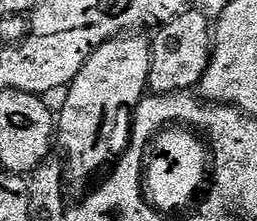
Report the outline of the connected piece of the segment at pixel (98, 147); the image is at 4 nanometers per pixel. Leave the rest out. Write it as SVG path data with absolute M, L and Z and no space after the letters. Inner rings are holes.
M130 32L100 46L64 91L65 103L55 118L55 138L65 149L67 182L77 196L84 195L88 182L114 161L113 141L121 134L121 122L130 121L149 90L153 48L150 39L144 36L141 32Z

